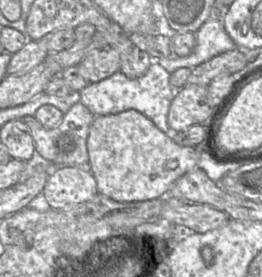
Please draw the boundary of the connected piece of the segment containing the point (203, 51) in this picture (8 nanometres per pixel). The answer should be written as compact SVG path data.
M211 17L195 32L196 45L187 56L162 58L157 61L169 73L178 68L195 68L211 58L234 50L237 45L226 33L221 18Z

